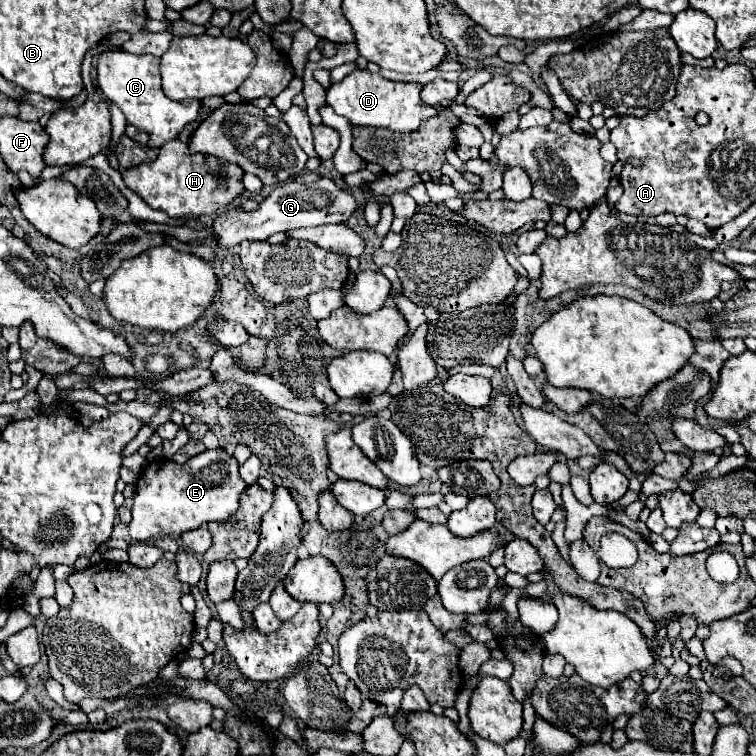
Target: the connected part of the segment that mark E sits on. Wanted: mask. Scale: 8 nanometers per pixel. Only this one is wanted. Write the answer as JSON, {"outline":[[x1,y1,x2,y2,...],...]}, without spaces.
{"outline":[[214,448,214,450,204,450,198,456,192,456,184,464,176,464,174,460,154,460,148,464,140,480,136,484,136,494,134,494,134,506,132,506,132,522,130,522,130,536,134,542,150,542,152,538,162,538,162,536,178,536,186,530,196,530,202,524,208,522,228,522,230,516,234,516,240,508,240,496,246,488,246,482,240,476,240,464,234,458,232,452,226,448]]}

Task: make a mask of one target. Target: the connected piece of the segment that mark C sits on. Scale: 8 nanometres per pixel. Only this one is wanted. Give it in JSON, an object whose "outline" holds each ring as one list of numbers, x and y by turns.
{"outline":[[104,52,98,56,98,84,102,94,112,100,122,114,126,116,126,122,136,126,138,130,146,132,150,136,148,146,158,150,168,140,176,140,180,132,200,120,202,102,200,100,170,100,164,96,160,88,160,60,156,56,136,56,130,52]]}

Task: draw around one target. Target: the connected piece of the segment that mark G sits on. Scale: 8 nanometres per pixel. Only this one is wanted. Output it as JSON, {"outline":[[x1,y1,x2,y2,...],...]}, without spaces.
{"outline":[[320,178,318,182,306,186,300,182,288,182,284,186,276,186,268,198,260,202,256,212,244,210,228,210,214,220,214,232,218,234,218,244,222,248,232,248,242,240,266,240,274,232,284,232,290,228,302,226,322,226,322,224,342,224,356,216,360,204,352,196,348,188,340,188,332,178]]}

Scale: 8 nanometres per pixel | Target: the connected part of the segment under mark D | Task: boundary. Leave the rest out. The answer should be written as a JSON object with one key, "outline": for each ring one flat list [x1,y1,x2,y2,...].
{"outline":[[356,70,348,74,342,82,330,84,326,90,326,102,334,108,336,114,348,118,358,126,382,126,392,132,412,132,426,118,438,116,439,111,422,102,420,98,422,84,418,82,392,82,380,74,370,74,368,70]]}

